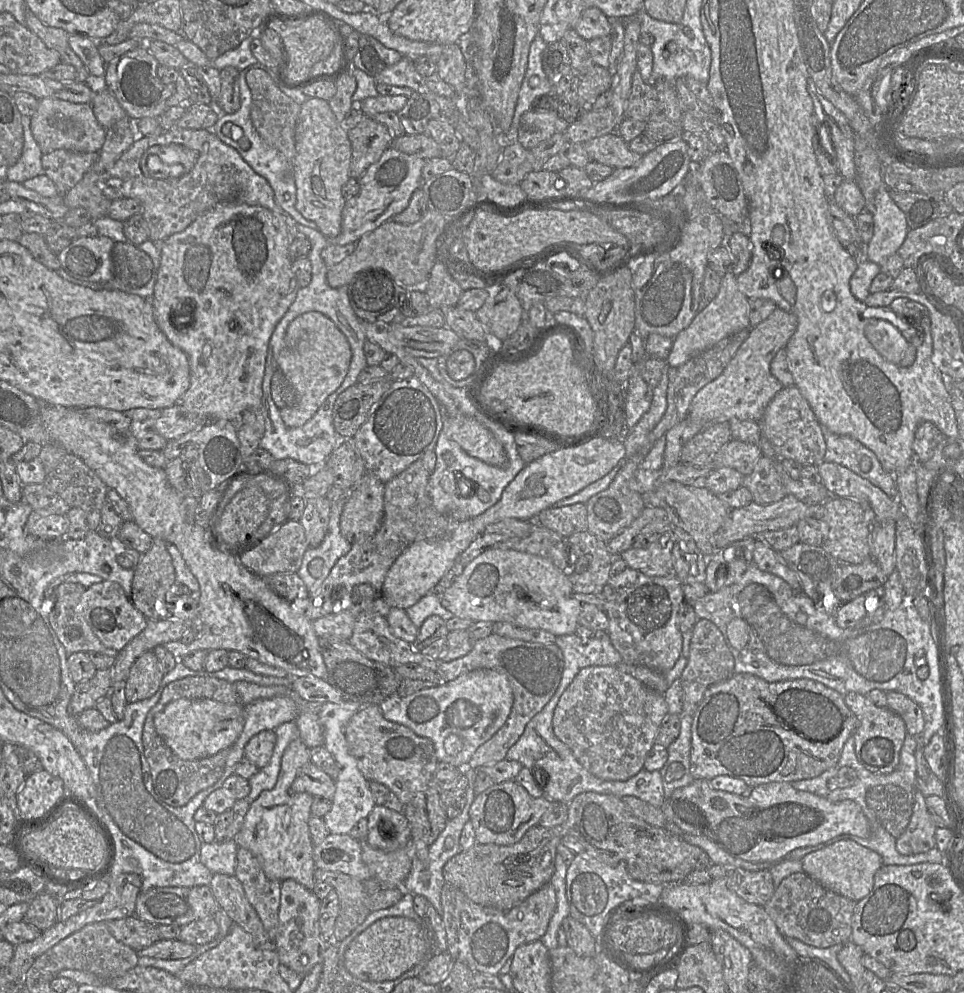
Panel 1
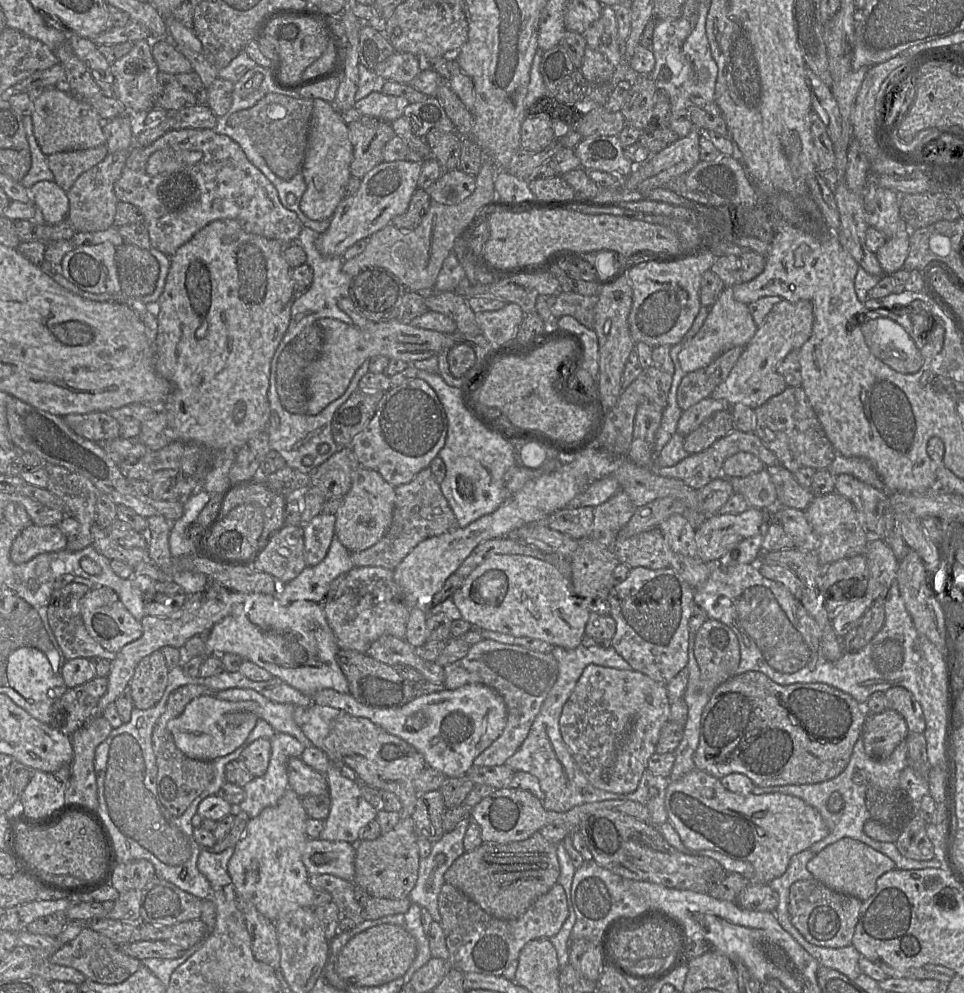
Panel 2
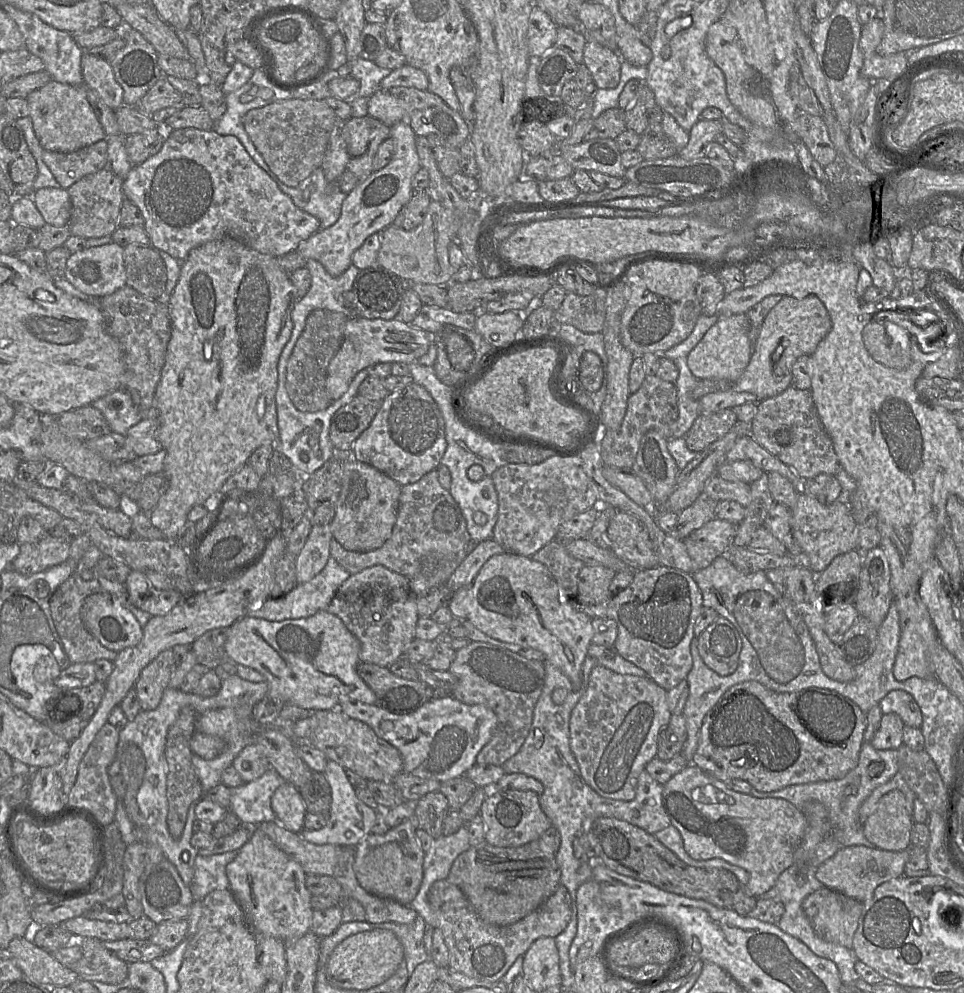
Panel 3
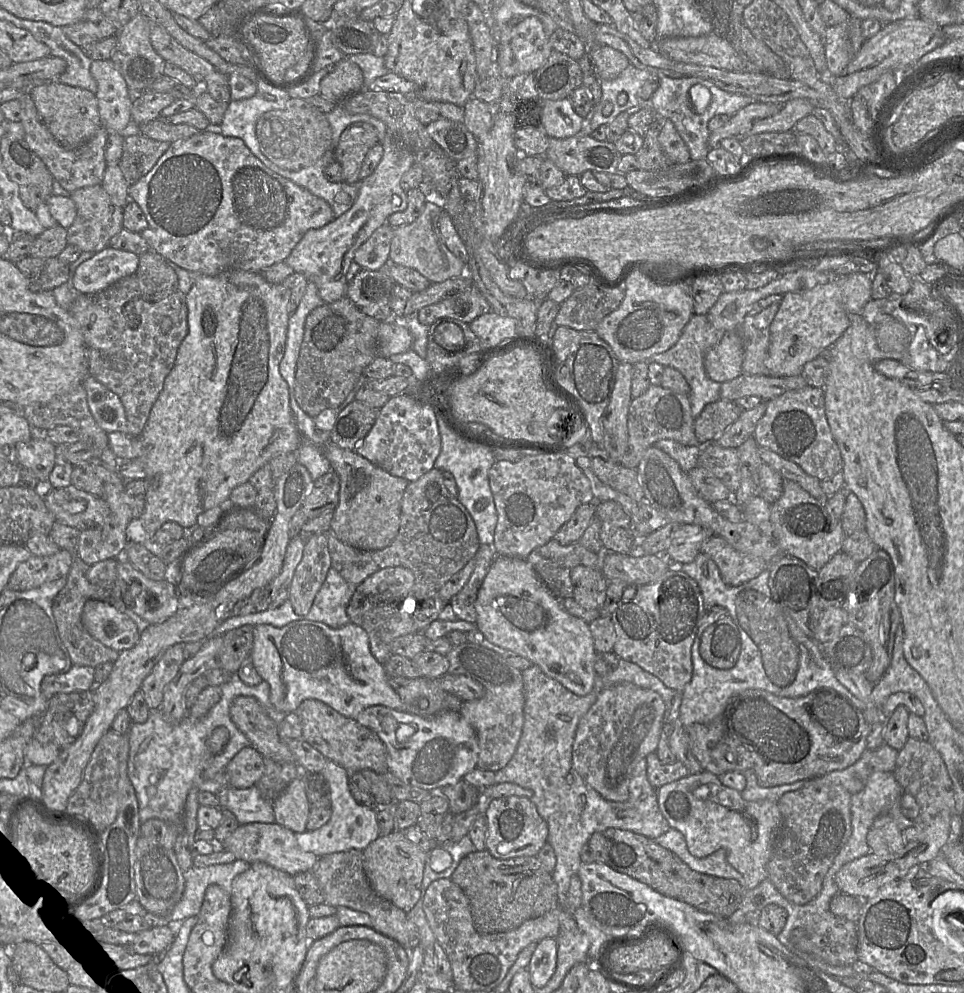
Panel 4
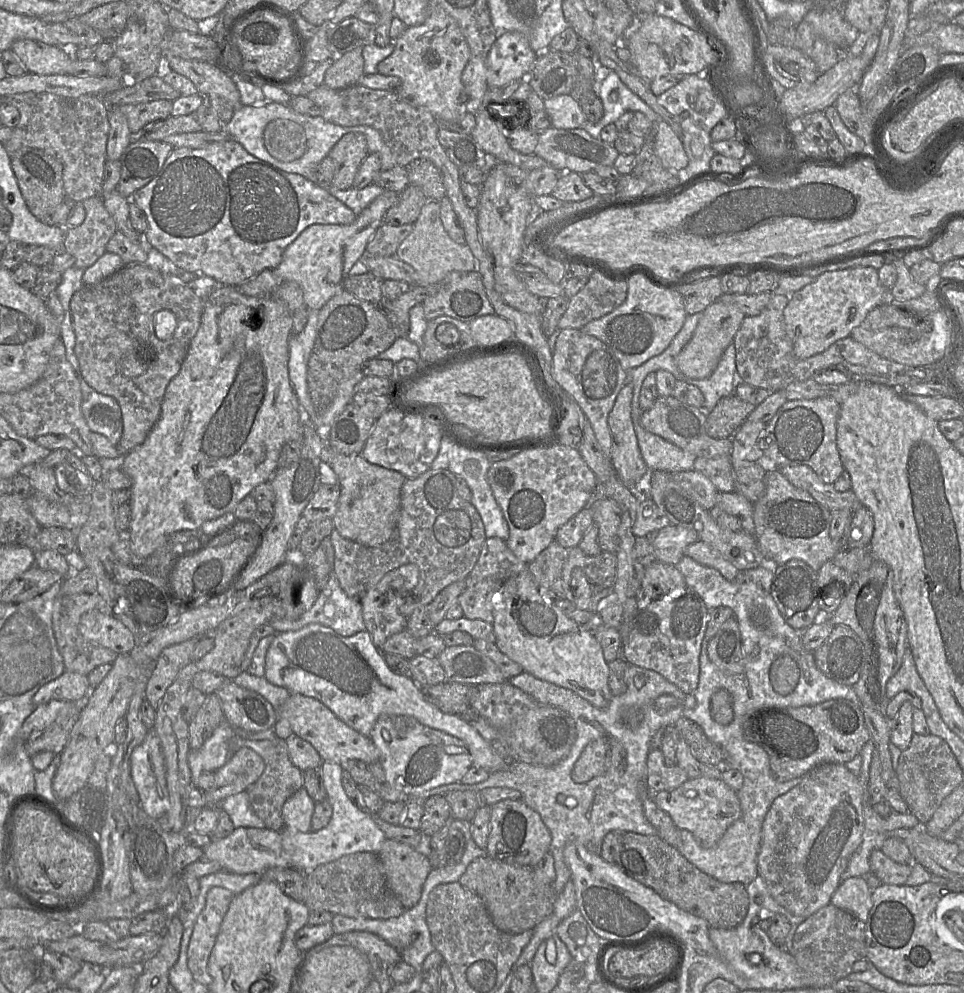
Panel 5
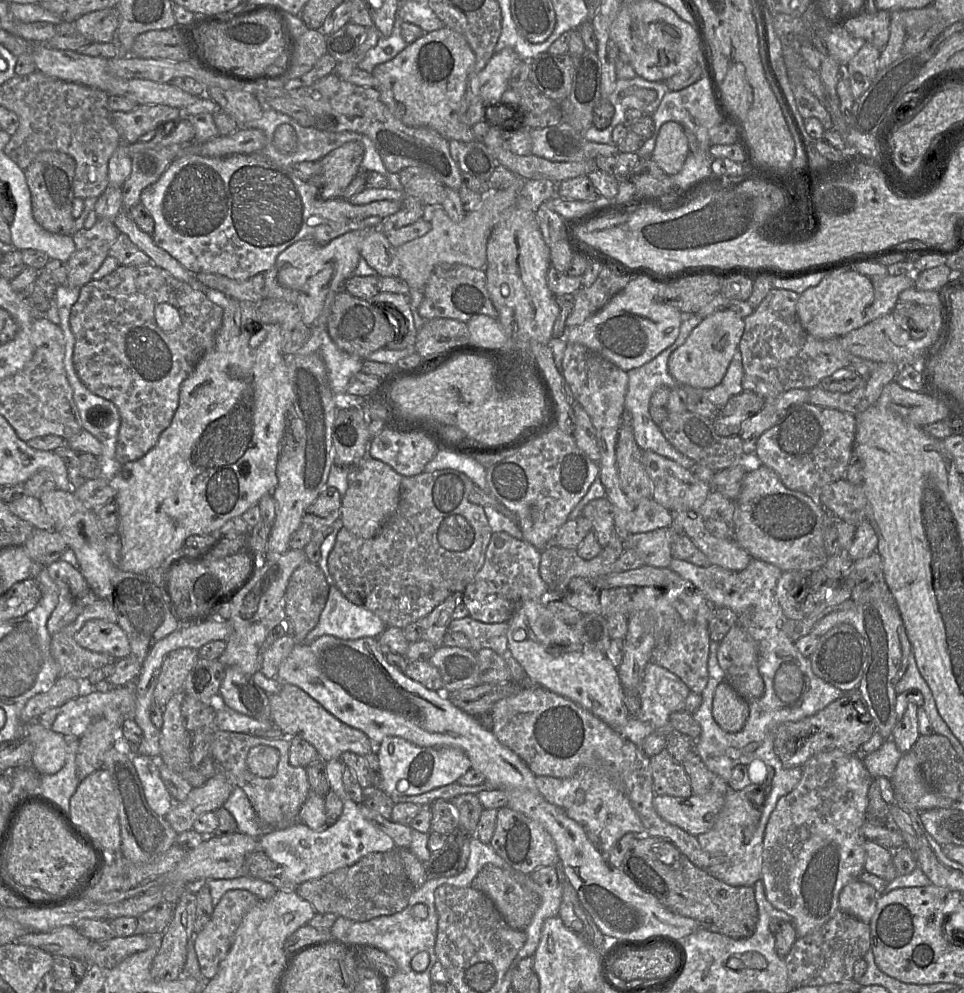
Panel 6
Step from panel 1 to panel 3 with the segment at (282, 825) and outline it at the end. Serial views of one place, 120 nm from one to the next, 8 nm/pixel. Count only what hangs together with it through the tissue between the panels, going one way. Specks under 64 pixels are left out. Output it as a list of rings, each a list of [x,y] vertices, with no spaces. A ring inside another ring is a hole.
[[[258,829],[250,831],[249,840],[226,866],[229,890],[245,913],[252,932],[288,942],[310,932],[313,908],[312,895],[305,885],[306,873],[292,857],[279,849]]]

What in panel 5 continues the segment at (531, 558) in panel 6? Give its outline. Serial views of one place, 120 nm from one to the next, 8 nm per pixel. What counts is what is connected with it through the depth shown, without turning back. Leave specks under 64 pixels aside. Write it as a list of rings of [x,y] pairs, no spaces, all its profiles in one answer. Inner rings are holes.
[[[492,537],[487,538],[481,549],[477,563],[465,579],[466,587],[458,597],[457,603],[462,607],[464,617],[472,620],[483,620],[490,624],[494,621],[491,598],[511,577],[526,570],[528,564],[519,560],[506,545],[506,541]]]

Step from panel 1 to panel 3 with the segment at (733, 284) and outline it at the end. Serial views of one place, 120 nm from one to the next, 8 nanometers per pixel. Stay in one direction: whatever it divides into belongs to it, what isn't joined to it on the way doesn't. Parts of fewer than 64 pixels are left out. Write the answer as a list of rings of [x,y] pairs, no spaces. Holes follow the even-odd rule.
[[[746,314],[719,315],[718,321],[691,350],[687,364],[698,379],[726,379],[736,382],[752,356],[751,322]]]

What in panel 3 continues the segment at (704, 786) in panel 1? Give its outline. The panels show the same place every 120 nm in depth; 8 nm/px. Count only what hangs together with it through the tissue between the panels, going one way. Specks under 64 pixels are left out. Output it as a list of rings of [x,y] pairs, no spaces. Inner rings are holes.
[[[694,764],[673,775],[663,786],[662,805],[670,823],[680,833],[685,851],[695,860],[721,858],[750,874],[745,893],[760,897],[770,890],[779,876],[794,863],[794,853],[805,832],[806,819],[801,809],[783,798],[758,798],[728,788],[724,781],[704,772]]]

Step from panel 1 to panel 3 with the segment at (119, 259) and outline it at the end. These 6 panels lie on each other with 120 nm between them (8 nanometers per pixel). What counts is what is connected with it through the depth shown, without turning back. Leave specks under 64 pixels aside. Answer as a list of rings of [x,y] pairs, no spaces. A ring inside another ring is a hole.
[[[129,244],[123,251],[126,285],[148,299],[160,298],[165,290],[166,266],[159,250],[152,246]]]

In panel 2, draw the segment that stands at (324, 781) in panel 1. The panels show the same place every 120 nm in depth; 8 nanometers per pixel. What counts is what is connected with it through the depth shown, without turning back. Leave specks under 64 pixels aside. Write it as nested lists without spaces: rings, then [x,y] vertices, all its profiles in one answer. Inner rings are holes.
[[[291,757],[287,762],[288,783],[300,798],[328,793],[326,776],[307,764],[299,757]]]

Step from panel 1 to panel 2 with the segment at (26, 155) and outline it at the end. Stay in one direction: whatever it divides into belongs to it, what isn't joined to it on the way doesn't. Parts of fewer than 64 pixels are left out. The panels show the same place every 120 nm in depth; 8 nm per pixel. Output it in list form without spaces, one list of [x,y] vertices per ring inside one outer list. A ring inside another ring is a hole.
[[[24,116],[23,125],[31,153],[31,167],[20,183],[26,189],[30,189],[39,181],[54,181],[54,176],[48,167],[47,156],[41,151],[33,134],[32,117]]]

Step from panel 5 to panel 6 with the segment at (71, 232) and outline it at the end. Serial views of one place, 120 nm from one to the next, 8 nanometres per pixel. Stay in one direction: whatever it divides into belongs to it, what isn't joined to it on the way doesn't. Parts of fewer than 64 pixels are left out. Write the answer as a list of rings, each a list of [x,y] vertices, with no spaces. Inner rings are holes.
[[[99,217],[90,229],[76,231],[73,235],[75,251],[68,260],[68,275],[65,285],[81,288],[102,265],[109,249],[120,231],[114,221]]]

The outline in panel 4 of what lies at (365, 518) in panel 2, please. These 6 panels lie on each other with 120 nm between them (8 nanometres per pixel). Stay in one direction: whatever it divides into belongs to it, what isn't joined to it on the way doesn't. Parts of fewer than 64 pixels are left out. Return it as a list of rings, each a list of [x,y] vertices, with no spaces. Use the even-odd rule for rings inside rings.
[[[330,441],[322,447],[322,451],[340,478],[339,500],[334,510],[330,531],[343,543],[360,550],[375,551],[389,546],[400,527],[401,502],[409,481],[389,474],[354,450],[343,449]]]

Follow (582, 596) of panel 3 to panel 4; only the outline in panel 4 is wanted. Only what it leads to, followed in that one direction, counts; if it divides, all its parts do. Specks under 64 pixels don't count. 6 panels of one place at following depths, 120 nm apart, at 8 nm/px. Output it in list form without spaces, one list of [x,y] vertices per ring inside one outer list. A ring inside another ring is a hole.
[[[578,565],[571,571],[573,599],[585,609],[599,609],[609,581],[599,570]]]

